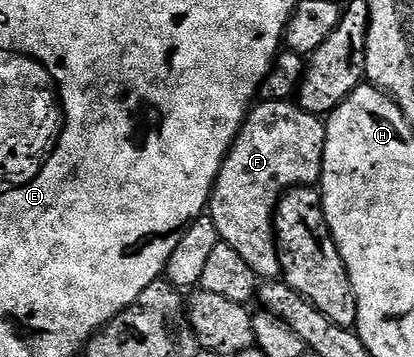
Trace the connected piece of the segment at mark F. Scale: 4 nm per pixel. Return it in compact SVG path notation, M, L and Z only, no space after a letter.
M262 100L257 106L251 107L250 115L242 123L242 131L234 140L234 147L222 163L208 201L208 215L216 226L219 239L232 246L249 264L255 263L254 250L275 249L274 212L280 197L291 188L314 186L321 181L325 141L326 125L323 117L308 114L293 103Z

